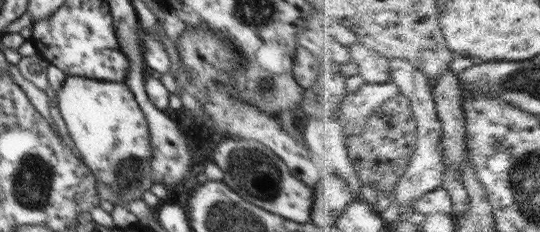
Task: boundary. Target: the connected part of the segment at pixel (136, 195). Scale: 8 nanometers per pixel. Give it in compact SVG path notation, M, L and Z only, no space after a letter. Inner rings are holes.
M68 76L62 87L57 91L57 103L60 114L68 133L82 157L82 162L89 169L89 173L110 187L118 197L117 204L126 207L134 199L142 199L143 193L148 191L155 183L155 175L150 163L152 158L152 145L146 117L142 113L135 97L124 82L100 81L84 77Z

